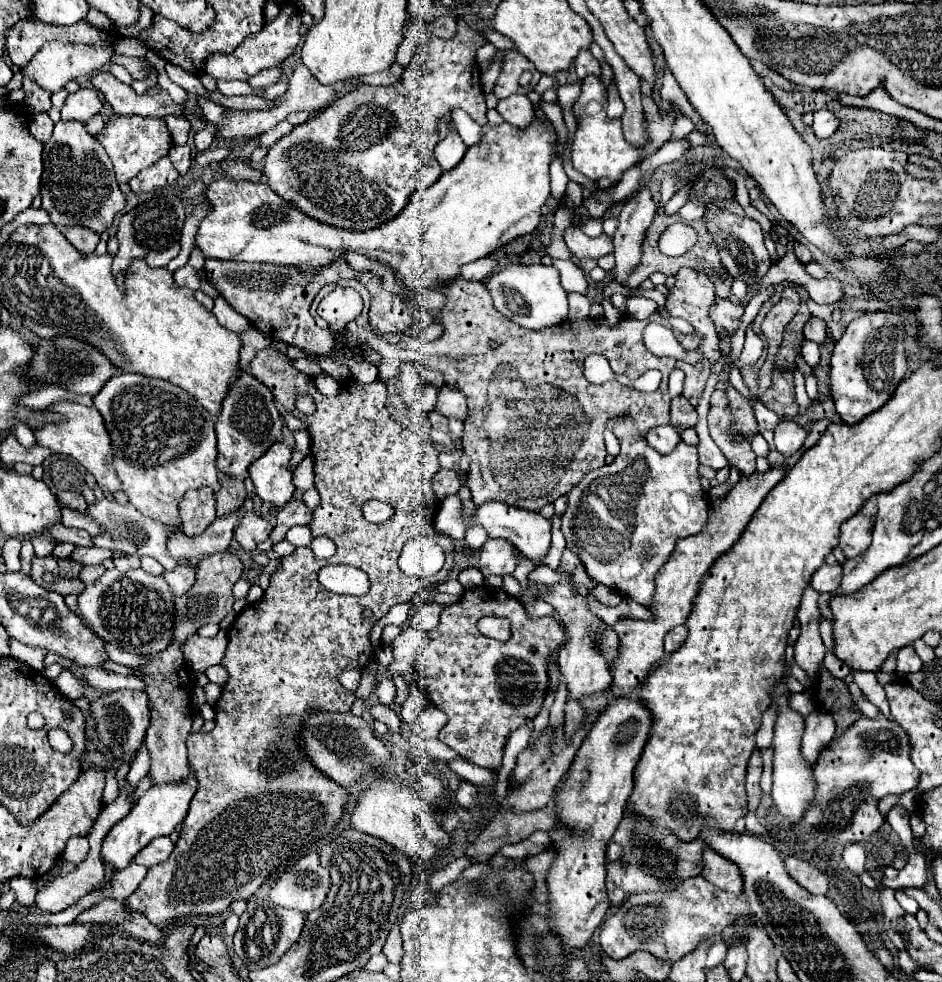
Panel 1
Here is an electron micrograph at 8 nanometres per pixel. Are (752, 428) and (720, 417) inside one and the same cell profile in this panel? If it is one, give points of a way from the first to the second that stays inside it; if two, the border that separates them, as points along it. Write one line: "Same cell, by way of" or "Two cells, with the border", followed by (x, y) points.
Two cells, with the border (727, 399), (729, 402), (729, 411), (731, 411), (733, 416), (733, 427), (737, 428), (737, 431), (740, 431), (740, 434), (746, 440), (751, 441)

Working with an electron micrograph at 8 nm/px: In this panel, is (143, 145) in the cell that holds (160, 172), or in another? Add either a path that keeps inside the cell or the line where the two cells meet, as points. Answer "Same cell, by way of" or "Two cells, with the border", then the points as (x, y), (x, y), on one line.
Two cells, with the border (129, 183), (142, 170), (149, 168), (152, 164), (168, 155)

